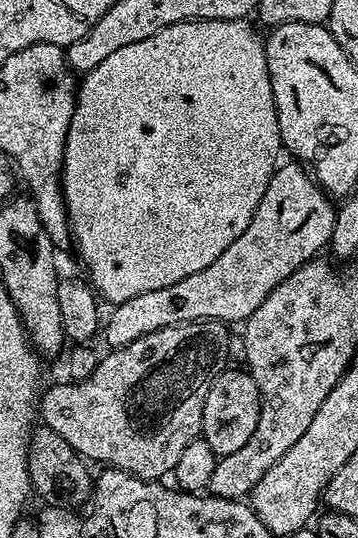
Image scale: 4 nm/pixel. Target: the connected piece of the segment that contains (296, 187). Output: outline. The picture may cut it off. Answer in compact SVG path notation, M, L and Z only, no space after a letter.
M281 164L277 167L270 183L266 183L266 192L262 195L262 203L258 203L258 211L254 211L254 219L250 219L250 227L246 227L246 231L242 231L242 235L238 235L238 239L234 239L234 243L230 243L230 247L226 247L226 251L222 251L222 255L218 255L218 259L214 259L214 263L210 263L210 267L202 267L202 271L198 271L194 275L186 275L186 279L178 279L178 283L170 283L170 287L158 287L158 291L146 291L146 295L134 295L134 299L126 299L121 305L115 306L109 317L107 314L102 325L102 337L109 341L109 346L112 349L121 349L124 345L134 343L134 339L142 339L142 335L150 335L162 327L174 327L187 321L223 321L225 323L237 321L237 323L243 323L248 320L250 315L254 315L254 311L258 311L258 307L262 307L262 299L266 299L266 295L270 295L270 291L274 291L274 287L278 287L278 283L282 283L282 279L294 275L294 271L306 264L307 261L317 260L323 254L320 252L323 249L325 252L329 248L336 222L337 206L334 204L333 198L328 196L323 186L316 181L316 178L303 164L291 164Z

